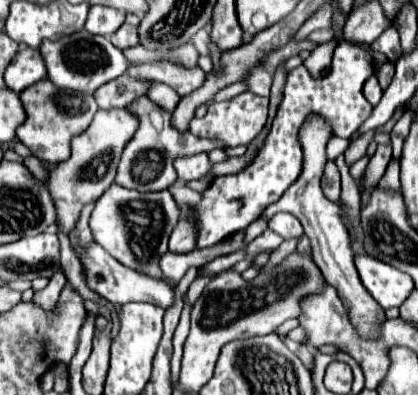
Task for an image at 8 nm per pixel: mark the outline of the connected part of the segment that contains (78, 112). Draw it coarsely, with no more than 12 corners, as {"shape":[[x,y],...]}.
{"shape":[[42,79],[20,93],[18,139],[42,161],[70,157],[88,129],[92,93]]}

